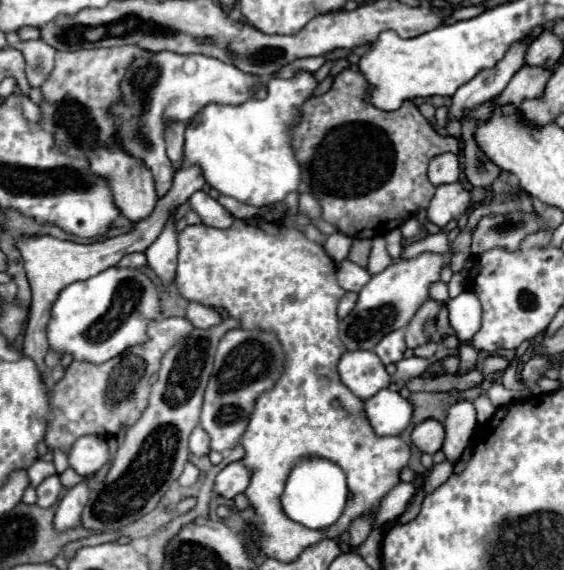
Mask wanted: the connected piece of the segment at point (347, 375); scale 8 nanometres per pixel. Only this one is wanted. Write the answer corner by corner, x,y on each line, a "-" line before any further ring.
353,350
345,352
337,364
341,382
359,398
367,400
377,394
381,388
391,384
391,376
387,374
381,360
377,360
375,352
369,350

